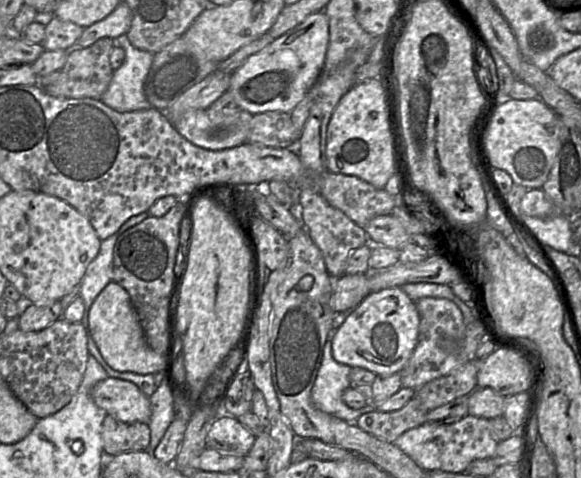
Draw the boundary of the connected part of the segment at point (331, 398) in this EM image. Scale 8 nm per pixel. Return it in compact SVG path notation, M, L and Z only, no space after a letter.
M329 332L323 349L323 357L311 389L311 400L319 410L336 416L349 423L355 423L363 414L376 410L369 402L360 409L348 407L343 399L343 392L351 386L352 367L338 363L332 355L333 332Z

